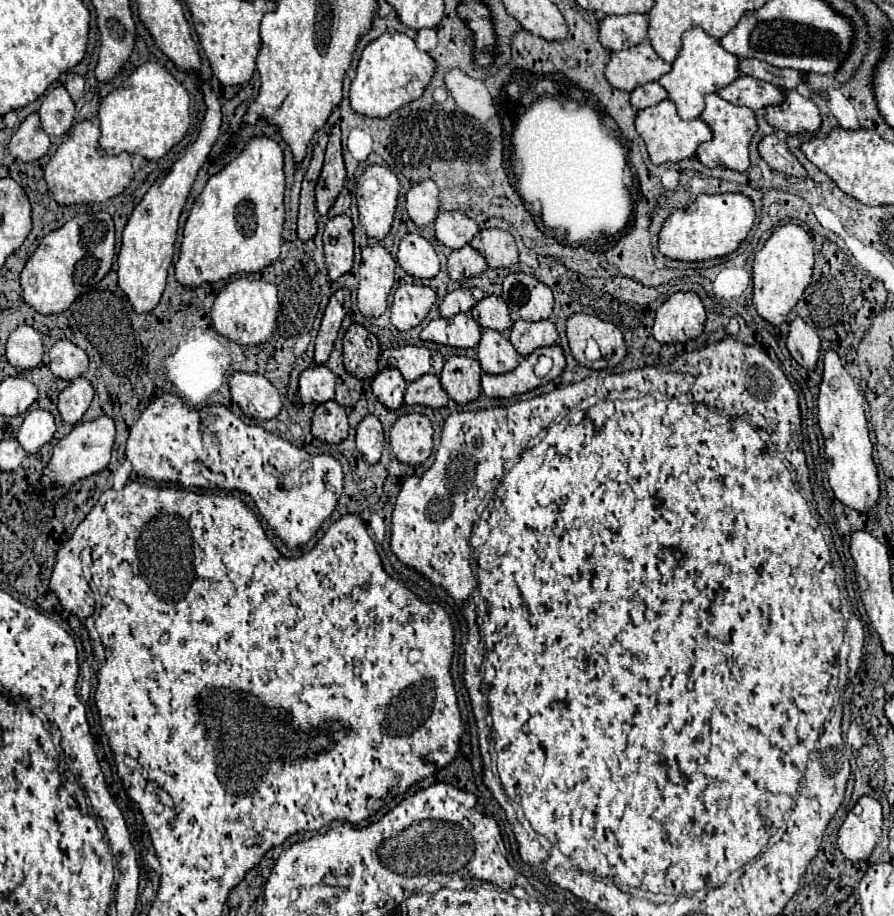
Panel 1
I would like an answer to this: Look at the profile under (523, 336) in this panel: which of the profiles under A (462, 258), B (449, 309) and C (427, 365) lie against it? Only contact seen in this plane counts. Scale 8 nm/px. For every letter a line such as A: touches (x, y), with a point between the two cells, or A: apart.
A: apart
B: apart
C: apart

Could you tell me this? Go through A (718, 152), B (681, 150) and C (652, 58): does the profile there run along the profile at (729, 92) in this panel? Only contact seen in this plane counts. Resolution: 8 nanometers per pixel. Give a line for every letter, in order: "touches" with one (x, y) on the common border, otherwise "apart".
A: touches (734, 104)
B: apart
C: apart

